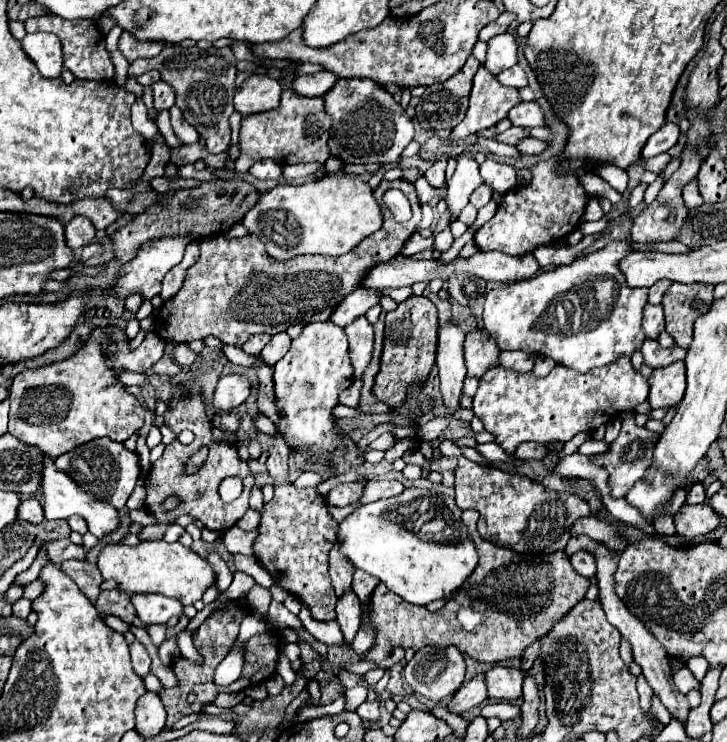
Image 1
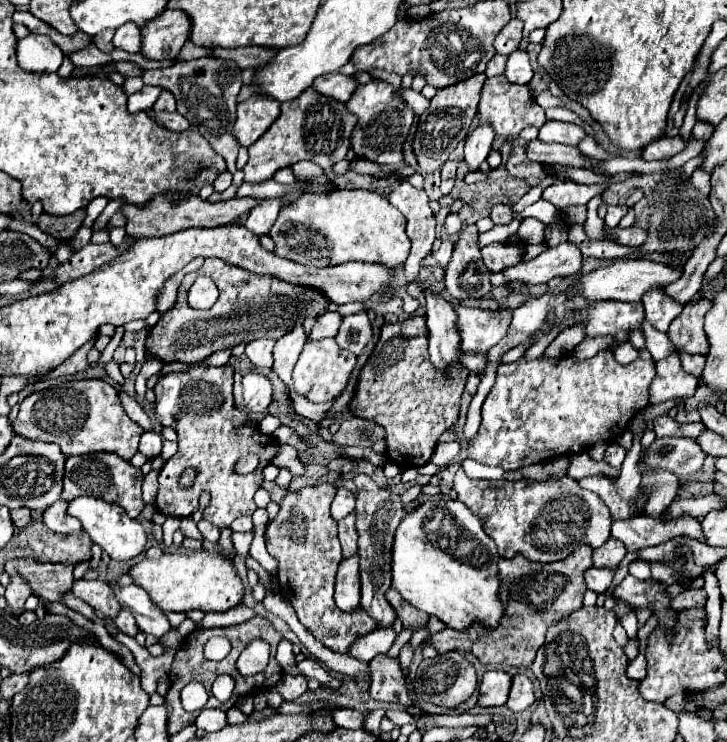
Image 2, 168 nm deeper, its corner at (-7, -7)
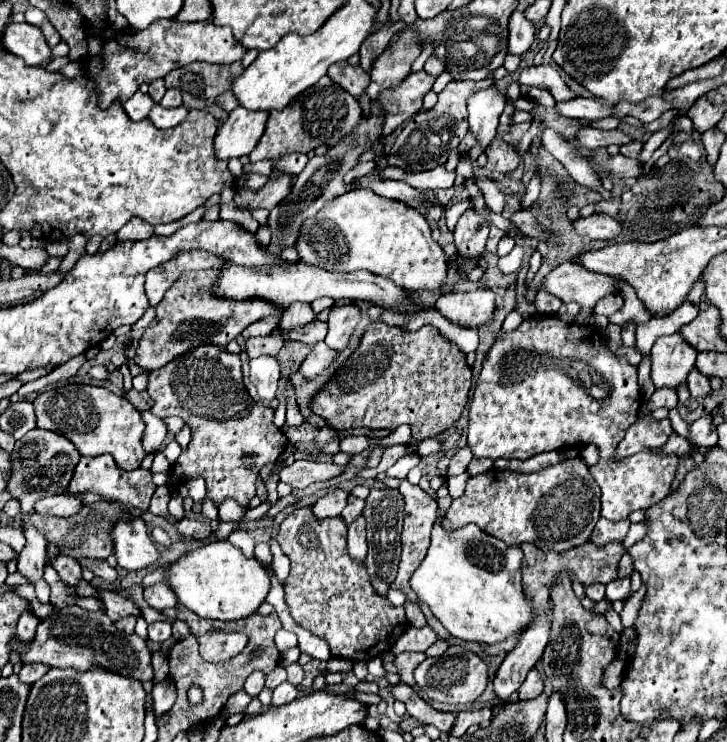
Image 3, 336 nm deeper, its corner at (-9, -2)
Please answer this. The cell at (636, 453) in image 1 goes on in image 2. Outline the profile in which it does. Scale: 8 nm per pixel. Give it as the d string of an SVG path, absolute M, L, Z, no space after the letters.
M656 438L640 468L666 468L676 476L700 470L706 454L694 438Z

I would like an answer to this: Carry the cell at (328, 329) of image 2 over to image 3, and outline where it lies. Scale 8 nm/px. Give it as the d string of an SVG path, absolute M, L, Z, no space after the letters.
M314 319L312 323L308 323L306 327L302 327L302 329L294 329L294 331L290 331L290 333L284 333L282 331L282 337L288 341L302 341L302 343L306 343L306 345L314 345L314 343L318 343L318 341L324 341L324 337L326 337L326 331L328 331L328 325L324 323L324 321L320 321L320 319Z

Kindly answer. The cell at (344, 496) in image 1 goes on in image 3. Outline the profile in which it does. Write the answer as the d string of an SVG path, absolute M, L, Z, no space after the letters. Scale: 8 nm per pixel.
M334 489L328 495L320 497L312 509L314 509L314 515L320 519L336 517L346 507L346 501L348 501L348 493L344 489Z

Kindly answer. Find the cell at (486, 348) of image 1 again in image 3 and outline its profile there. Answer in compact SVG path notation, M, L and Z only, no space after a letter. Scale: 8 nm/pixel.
M478 289L472 293L446 293L434 305L450 323L468 329L482 329L492 321L496 303L490 289Z

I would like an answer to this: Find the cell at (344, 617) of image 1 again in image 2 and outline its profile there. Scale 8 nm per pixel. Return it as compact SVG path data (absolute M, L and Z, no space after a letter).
M358 554L344 558L338 566L336 576L336 606L344 612L352 612L360 604L360 568Z

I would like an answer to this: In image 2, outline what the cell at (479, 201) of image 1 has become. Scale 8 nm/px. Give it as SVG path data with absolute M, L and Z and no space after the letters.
M498 204L498 206L492 208L490 218L492 218L494 224L510 224L512 222L512 208L504 206L504 204Z

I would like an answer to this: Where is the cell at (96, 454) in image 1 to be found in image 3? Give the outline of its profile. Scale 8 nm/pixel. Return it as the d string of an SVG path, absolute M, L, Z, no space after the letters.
M100 455L100 457L80 457L72 481L68 485L68 491L74 495L82 495L82 493L92 493L98 495L100 499L108 499L108 501L116 501L126 509L148 509L150 497L154 493L156 485L152 483L152 473L144 471L144 469L134 469L134 471L124 471L120 467L116 467L116 461L112 459L112 455Z

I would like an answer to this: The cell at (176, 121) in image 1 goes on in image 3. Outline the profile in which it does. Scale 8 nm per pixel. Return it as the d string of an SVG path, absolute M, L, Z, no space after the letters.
M154 105L152 107L152 111L150 111L150 121L158 127L158 129L172 129L172 127L176 127L178 123L182 123L184 119L186 119L186 115L188 115L188 111L186 111L186 107L172 107L172 109L164 109L164 107L160 107L160 105Z

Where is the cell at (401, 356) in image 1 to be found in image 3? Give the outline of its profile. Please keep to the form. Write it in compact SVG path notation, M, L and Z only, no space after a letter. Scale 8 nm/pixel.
M376 321L368 325L360 341L360 347L344 363L342 377L338 369L332 381L310 401L310 407L316 415L324 417L330 427L338 431L368 427L368 429L388 429L392 433L406 423L412 429L412 439L424 441L444 433L460 419L464 407L468 405L471 383L472 367L466 361L466 353L462 353L454 343L444 339L436 327L424 325L422 329L410 333L400 327Z

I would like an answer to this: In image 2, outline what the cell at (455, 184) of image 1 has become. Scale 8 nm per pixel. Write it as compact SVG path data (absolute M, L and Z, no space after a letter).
M478 122L476 128L468 134L464 144L464 158L470 164L472 170L478 170L480 162L486 160L486 156L492 150L494 142L494 130L490 122Z

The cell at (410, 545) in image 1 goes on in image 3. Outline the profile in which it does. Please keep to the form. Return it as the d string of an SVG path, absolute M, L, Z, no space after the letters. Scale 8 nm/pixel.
M438 515L434 521L428 553L412 573L412 591L430 607L434 617L448 629L450 635L466 641L498 643L530 623L530 603L524 599L520 563L520 547L508 547L504 541L486 535L472 523L456 531L444 531L444 515Z

